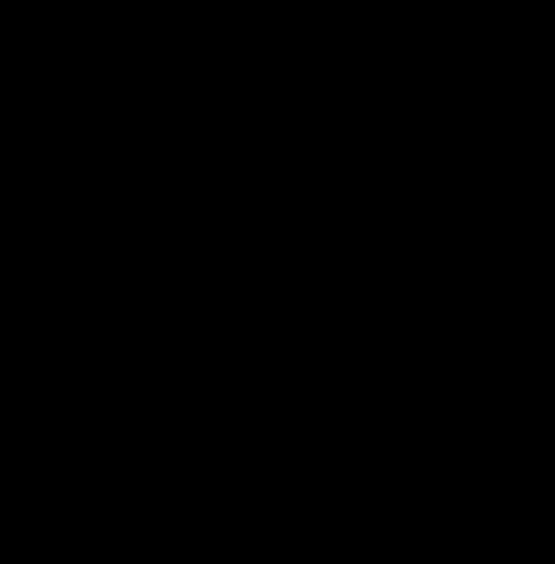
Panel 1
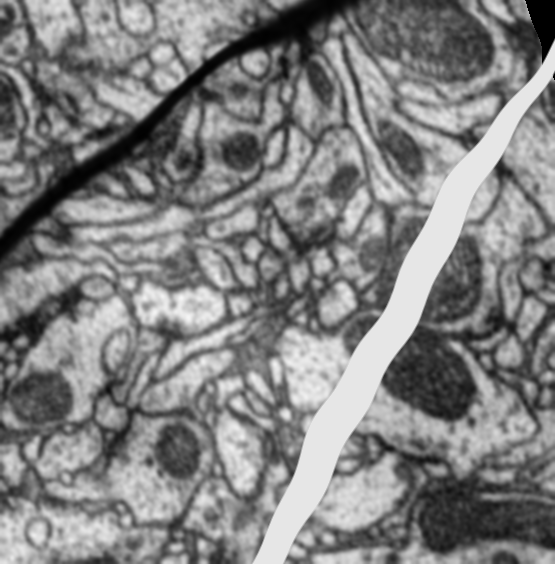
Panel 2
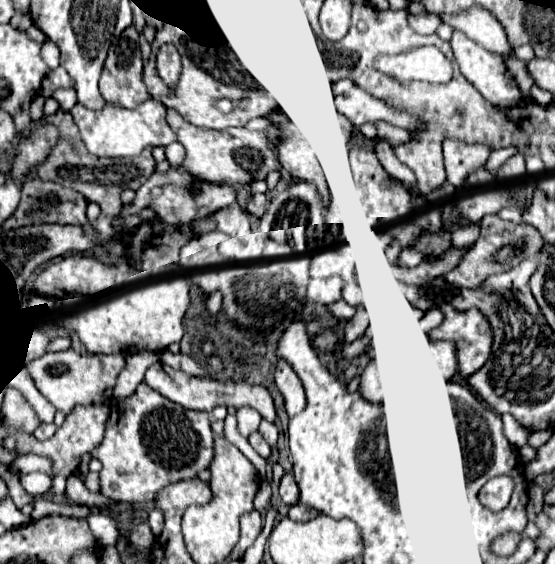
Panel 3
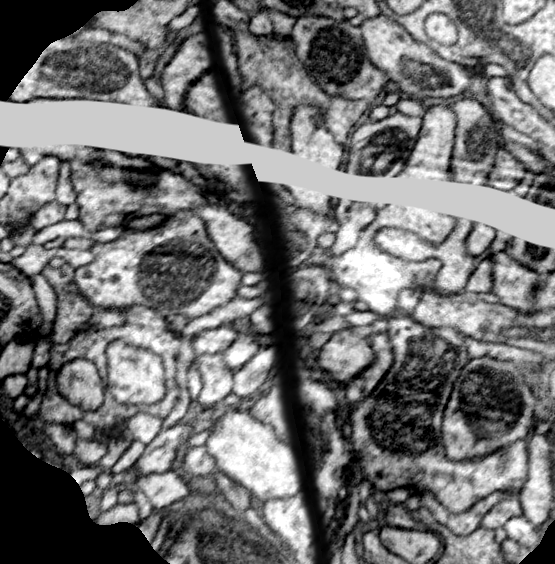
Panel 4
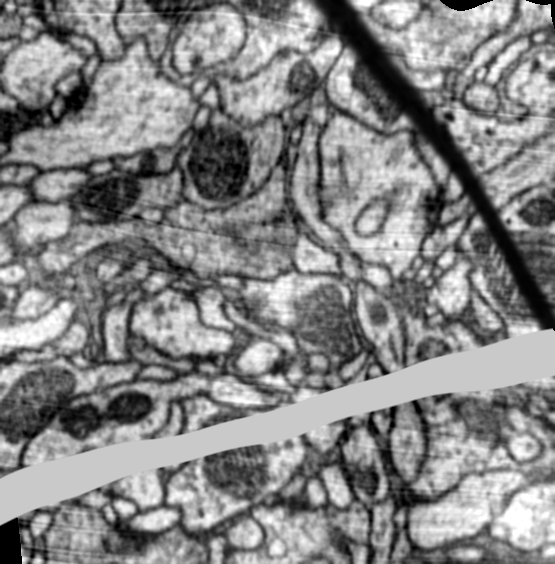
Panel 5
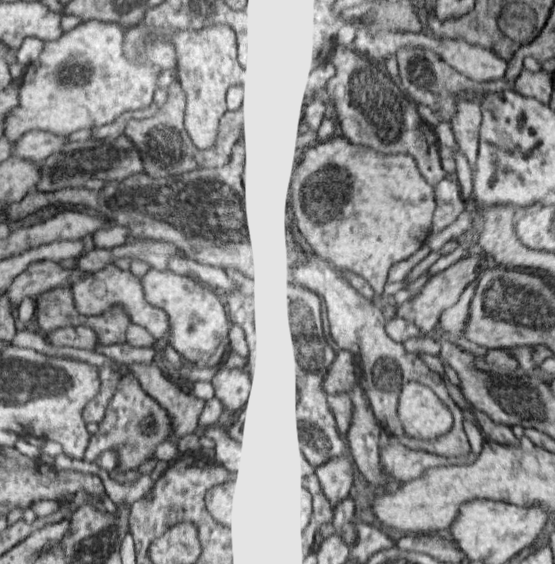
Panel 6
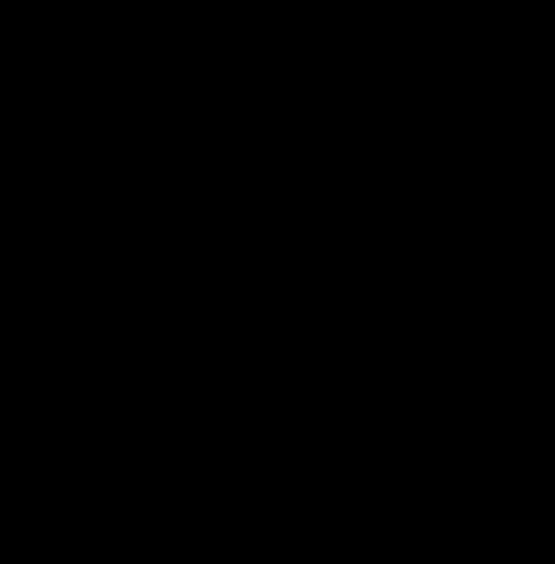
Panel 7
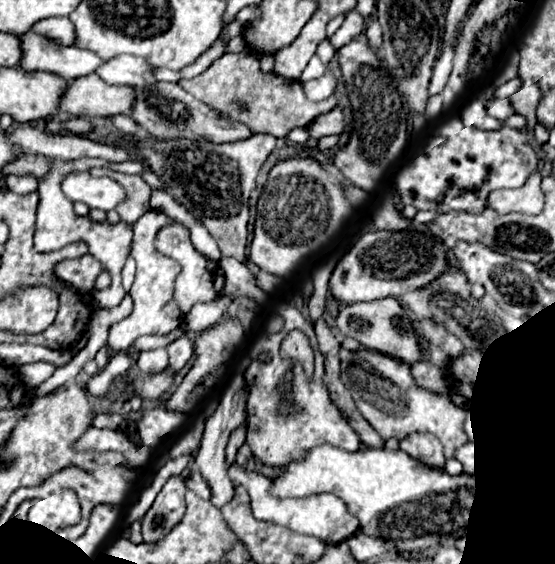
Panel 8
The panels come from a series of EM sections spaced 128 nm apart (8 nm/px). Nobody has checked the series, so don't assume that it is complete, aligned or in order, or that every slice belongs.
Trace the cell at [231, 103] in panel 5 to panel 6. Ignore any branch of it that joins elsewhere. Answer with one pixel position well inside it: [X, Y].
[207, 62]

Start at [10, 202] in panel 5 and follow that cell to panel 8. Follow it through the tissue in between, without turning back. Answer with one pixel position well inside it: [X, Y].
[39, 55]

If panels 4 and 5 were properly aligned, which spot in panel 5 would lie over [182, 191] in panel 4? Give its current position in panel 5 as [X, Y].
[164, 387]

